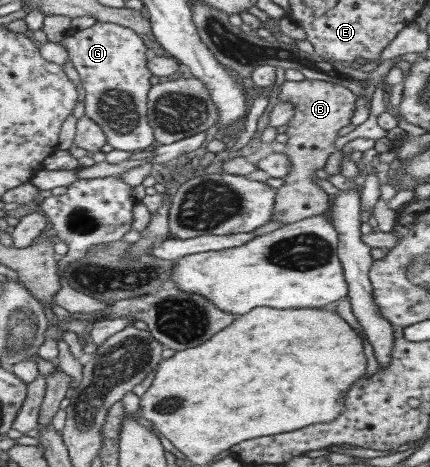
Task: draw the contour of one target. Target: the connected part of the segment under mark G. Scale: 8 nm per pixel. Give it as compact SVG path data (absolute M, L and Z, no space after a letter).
M95 23L88 29L67 30L59 45L68 51L70 62L80 74L82 89L86 92L83 101L84 114L102 128L107 137L107 144L114 150L130 153L145 150L151 146L155 137L147 120L147 96L153 87L150 84L150 78L153 75L148 71L147 48L142 39L134 31L121 27L119 24Z

